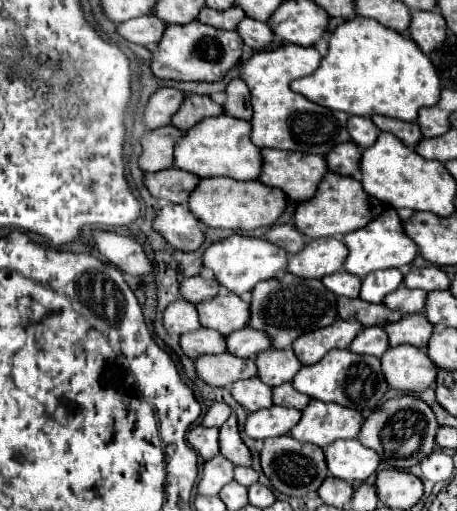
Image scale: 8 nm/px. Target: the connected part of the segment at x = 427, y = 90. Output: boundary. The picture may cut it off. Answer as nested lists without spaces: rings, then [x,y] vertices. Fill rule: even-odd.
[[[355,17],[353,21],[341,23],[329,37],[329,53],[321,59],[321,65],[315,73],[297,79],[291,83],[291,89],[295,93],[301,93],[313,103],[319,103],[327,109],[343,111],[347,115],[359,115],[359,117],[371,117],[371,115],[385,115],[401,121],[415,121],[417,111],[421,107],[431,107],[439,101],[439,77],[435,73],[435,67],[423,51],[409,39],[403,37],[397,31],[391,31],[383,25],[377,25],[373,19],[367,17]]]

